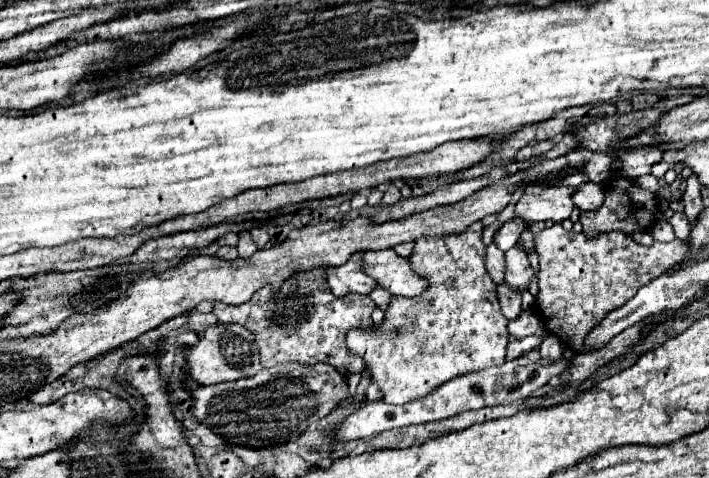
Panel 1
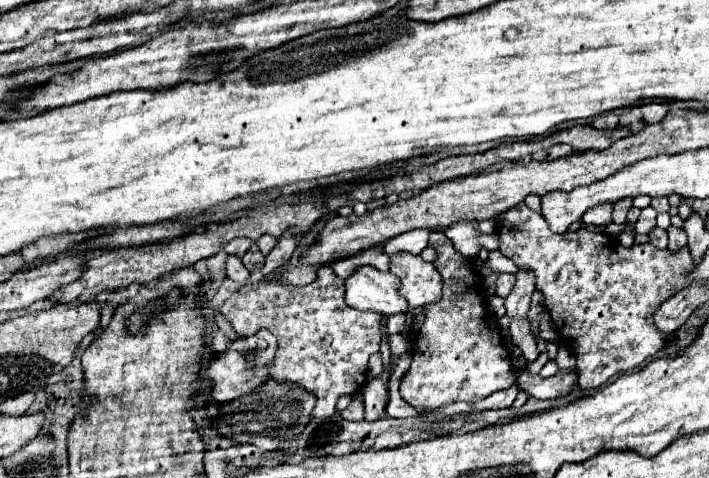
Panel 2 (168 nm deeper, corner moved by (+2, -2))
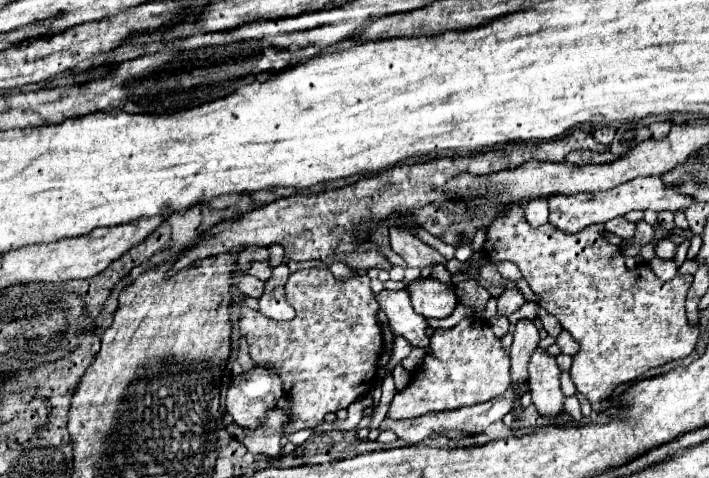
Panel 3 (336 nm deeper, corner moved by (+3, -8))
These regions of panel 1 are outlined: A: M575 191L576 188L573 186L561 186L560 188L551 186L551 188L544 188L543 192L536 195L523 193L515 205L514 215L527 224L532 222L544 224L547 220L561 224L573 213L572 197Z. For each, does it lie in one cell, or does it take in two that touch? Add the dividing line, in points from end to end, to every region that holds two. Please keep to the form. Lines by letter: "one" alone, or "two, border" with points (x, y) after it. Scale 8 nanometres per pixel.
A: one

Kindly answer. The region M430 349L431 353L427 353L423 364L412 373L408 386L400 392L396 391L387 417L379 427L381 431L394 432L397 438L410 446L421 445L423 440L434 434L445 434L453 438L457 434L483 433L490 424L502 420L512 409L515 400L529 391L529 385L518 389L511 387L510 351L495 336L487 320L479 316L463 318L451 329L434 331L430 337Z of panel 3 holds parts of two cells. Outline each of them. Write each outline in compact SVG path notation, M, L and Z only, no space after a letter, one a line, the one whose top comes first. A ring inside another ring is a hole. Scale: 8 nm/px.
M463 318L451 329L438 329L430 337L431 353L413 373L403 390L396 391L387 417L391 420L418 418L430 412L445 412L483 404L511 388L510 351L504 348L487 320Z
M523 385L518 389L508 388L504 394L500 394L497 398L488 400L483 404L475 404L465 408L457 408L456 410L445 411L445 412L430 412L424 414L424 416L419 416L418 418L410 418L403 420L391 420L386 417L386 419L380 424L379 429L381 431L391 431L396 434L397 438L404 440L406 444L410 446L421 445L421 442L426 438L433 436L434 434L445 434L449 438L456 437L457 434L471 435L474 433L483 433L490 424L496 422L497 420L502 420L506 414L512 409L513 403L519 397L523 396L527 391L529 391L529 385Z

